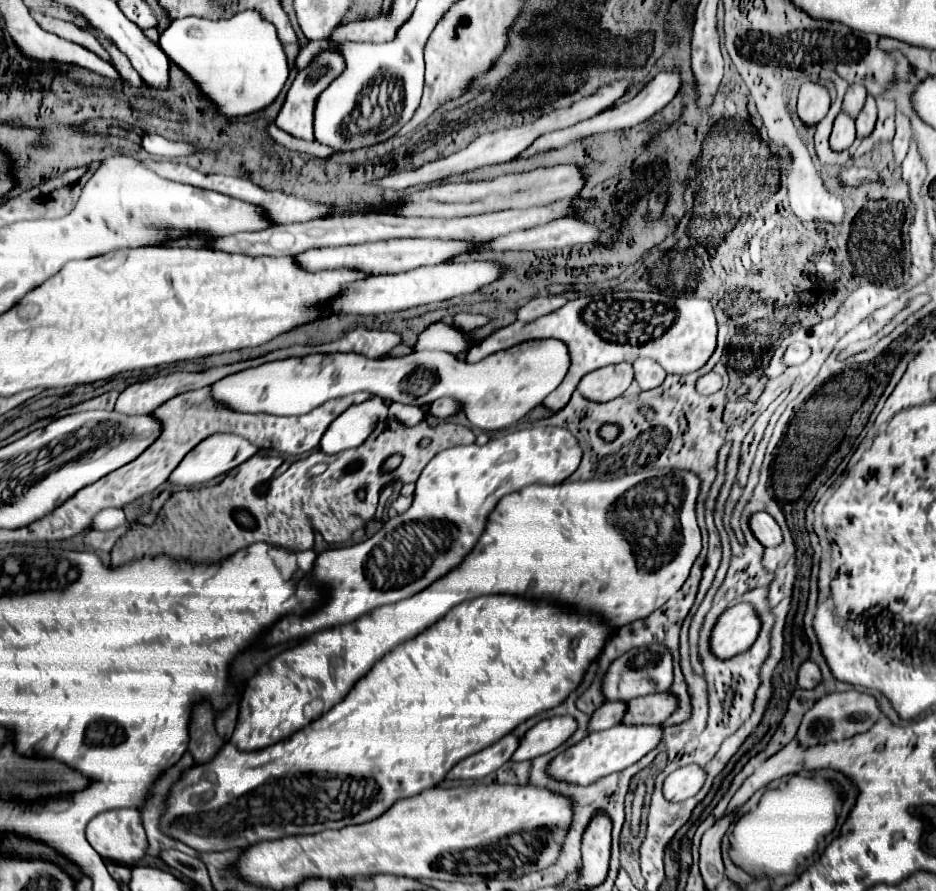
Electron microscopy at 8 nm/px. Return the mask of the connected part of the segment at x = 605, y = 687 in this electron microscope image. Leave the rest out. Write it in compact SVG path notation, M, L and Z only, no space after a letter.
M647 645L639 649L631 649L625 655L617 657L601 683L601 691L605 701L629 701L641 695L651 695L651 693L663 693L669 689L673 683L673 667L671 667L671 653L663 645Z

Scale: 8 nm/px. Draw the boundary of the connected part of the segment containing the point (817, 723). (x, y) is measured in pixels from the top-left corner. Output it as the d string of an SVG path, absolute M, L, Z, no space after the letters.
M845 691L845 693L829 693L823 699L819 699L813 709L809 709L801 721L801 727L797 731L797 739L805 743L805 747L827 743L833 739L847 739L855 733L865 733L871 729L871 725L881 717L881 711L877 707L877 701L869 695L857 693L857 691Z

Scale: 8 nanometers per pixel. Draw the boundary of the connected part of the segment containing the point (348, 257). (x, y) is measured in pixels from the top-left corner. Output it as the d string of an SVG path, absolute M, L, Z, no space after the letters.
M387 239L379 243L361 243L361 245L345 245L345 247L321 247L309 249L295 255L295 263L305 271L325 271L325 269L355 269L367 275L383 275L383 273L401 273L421 265L431 265L427 261L445 261L459 253L467 253L477 243L467 241L441 241L441 239Z

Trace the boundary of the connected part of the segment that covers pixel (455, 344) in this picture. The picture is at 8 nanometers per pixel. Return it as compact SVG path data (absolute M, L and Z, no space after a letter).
M433 323L419 335L415 349L417 351L439 349L439 351L447 351L447 353L457 355L457 353L469 349L469 343L461 335L459 329L455 329L451 325L445 325L445 323Z

